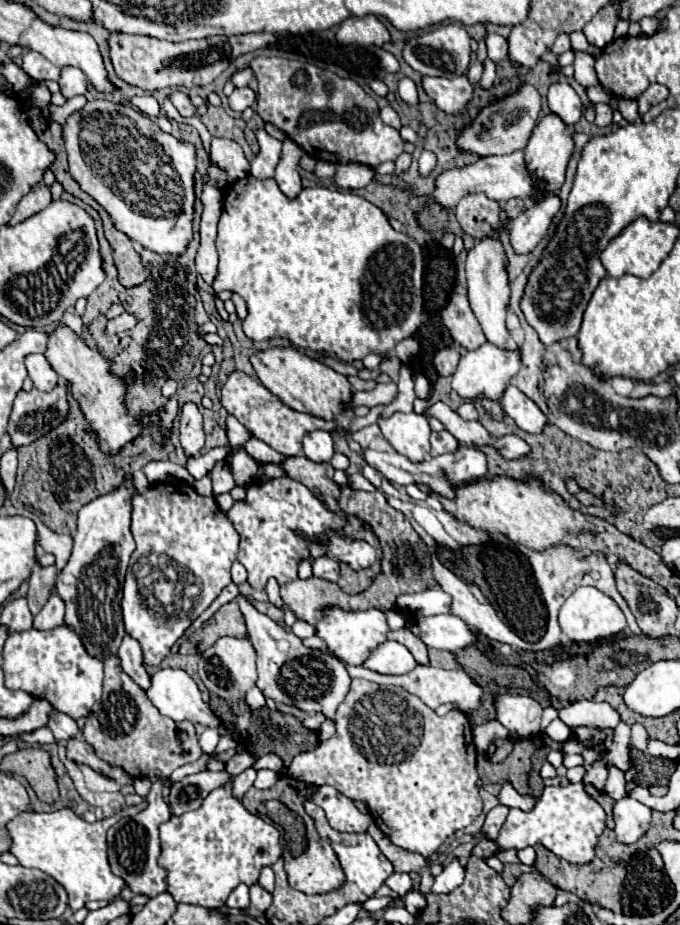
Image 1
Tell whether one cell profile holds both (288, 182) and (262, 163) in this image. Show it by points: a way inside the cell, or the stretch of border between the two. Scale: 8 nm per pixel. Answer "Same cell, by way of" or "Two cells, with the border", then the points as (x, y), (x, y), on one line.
Two cells, with the border (262, 127), (268, 135), (279, 139), (283, 145), (282, 156), (273, 178)

